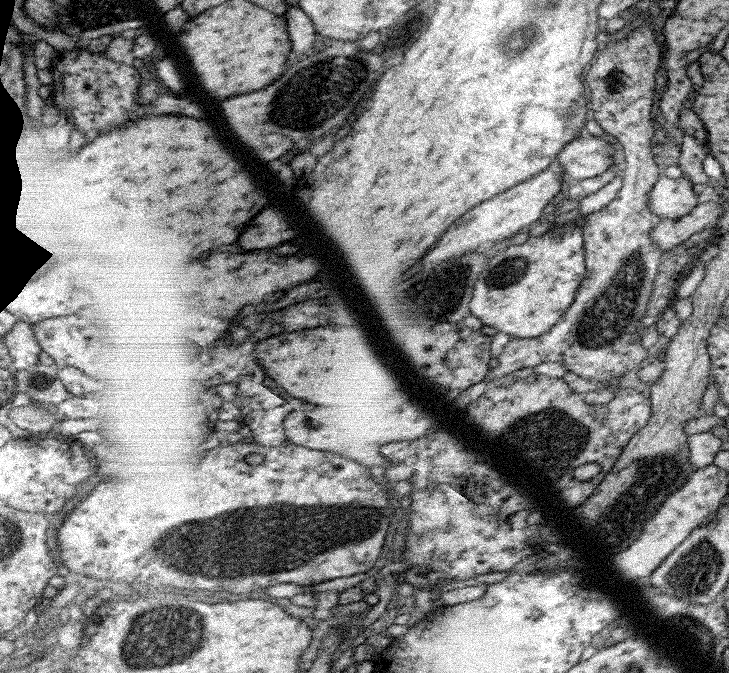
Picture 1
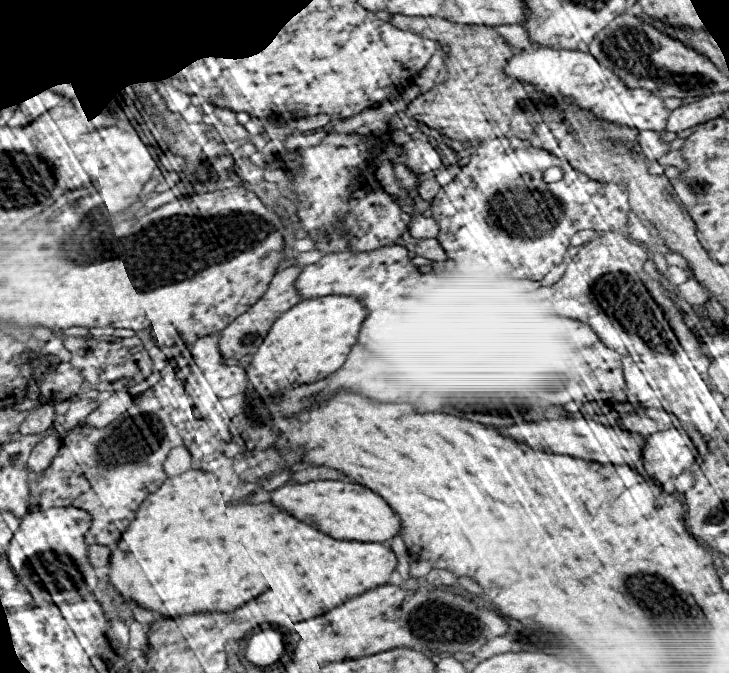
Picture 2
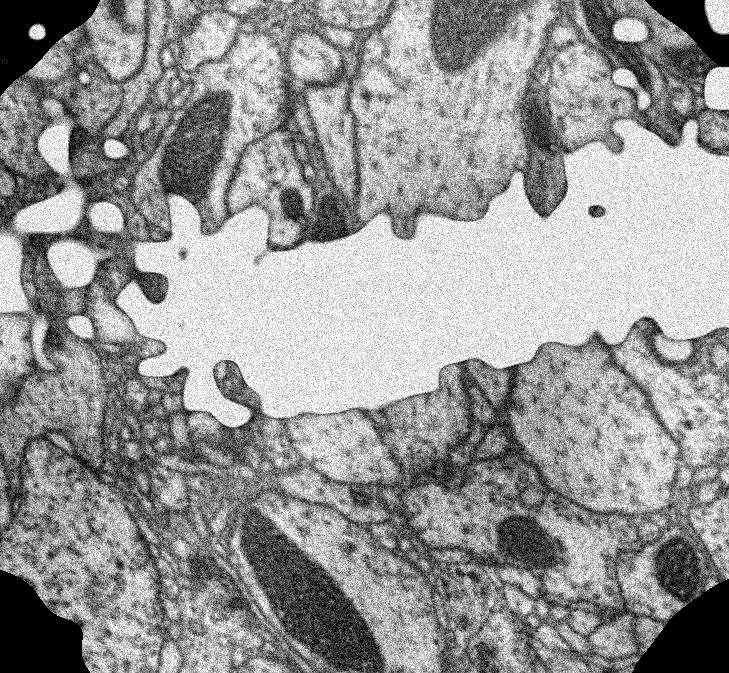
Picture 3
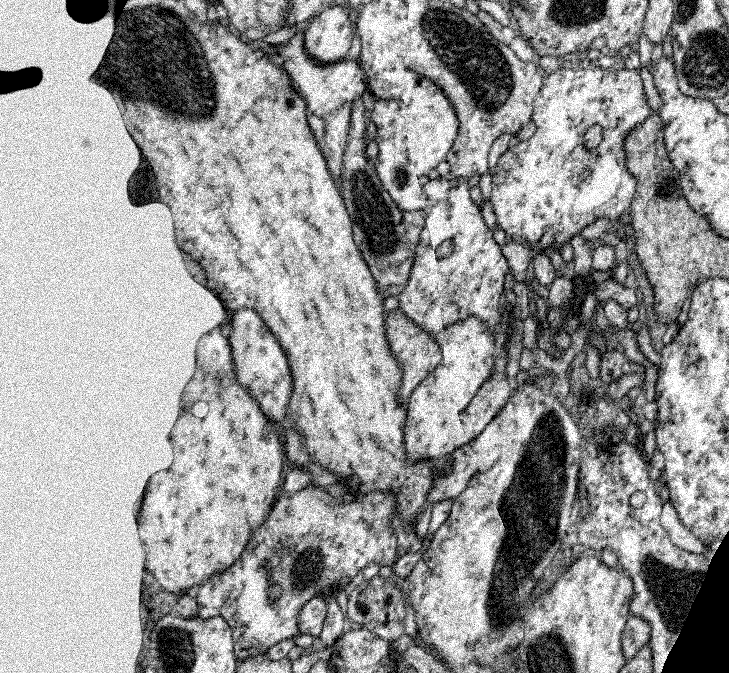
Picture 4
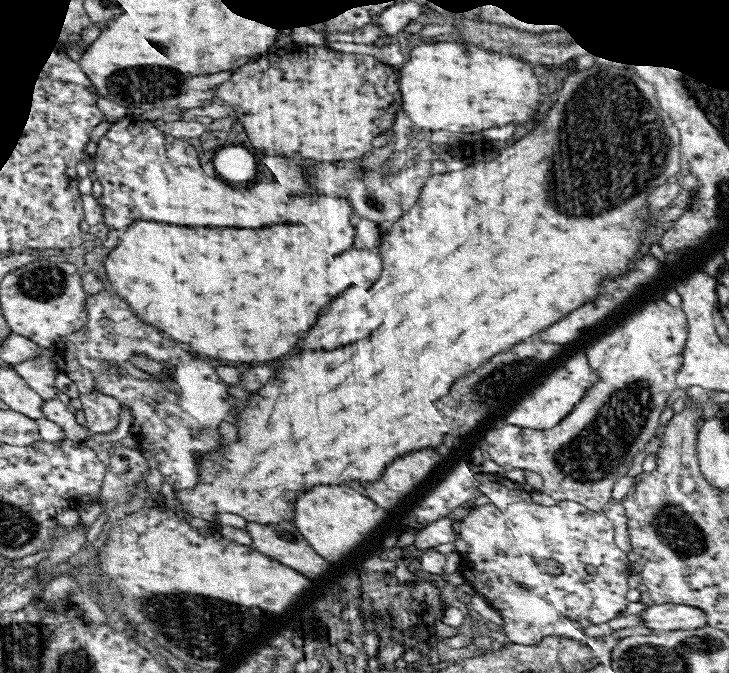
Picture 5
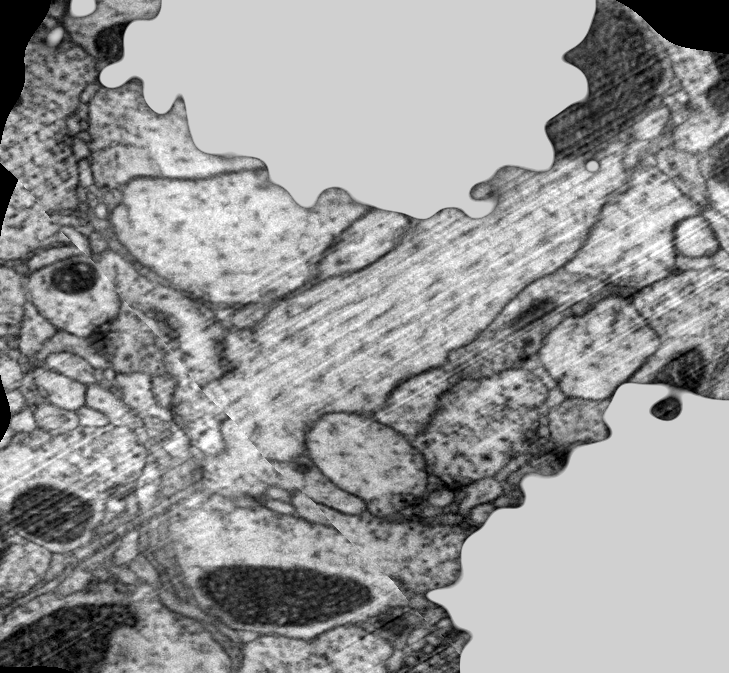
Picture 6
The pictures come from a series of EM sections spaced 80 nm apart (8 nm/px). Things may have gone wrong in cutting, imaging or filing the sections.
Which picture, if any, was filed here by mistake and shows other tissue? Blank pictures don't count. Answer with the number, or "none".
none

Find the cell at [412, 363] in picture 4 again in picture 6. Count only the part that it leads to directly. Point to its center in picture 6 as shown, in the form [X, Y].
[408, 410]

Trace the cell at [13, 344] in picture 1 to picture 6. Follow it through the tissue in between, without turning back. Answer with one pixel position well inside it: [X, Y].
[62, 392]

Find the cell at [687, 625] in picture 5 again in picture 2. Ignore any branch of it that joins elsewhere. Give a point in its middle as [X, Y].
[705, 110]

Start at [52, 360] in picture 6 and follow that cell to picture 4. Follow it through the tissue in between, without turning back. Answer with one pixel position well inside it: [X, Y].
[258, 669]

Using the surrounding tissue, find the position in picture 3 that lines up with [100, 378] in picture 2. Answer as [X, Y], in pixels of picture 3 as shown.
[486, 598]

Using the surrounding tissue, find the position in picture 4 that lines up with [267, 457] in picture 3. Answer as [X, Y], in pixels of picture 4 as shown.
[509, 372]

